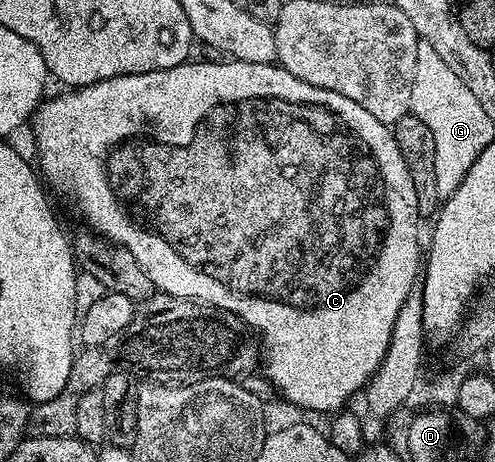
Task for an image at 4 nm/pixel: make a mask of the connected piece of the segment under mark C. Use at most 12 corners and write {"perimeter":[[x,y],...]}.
{"perimeter":[[269,62],[47,97],[37,169],[333,415],[420,270],[391,127]]}

